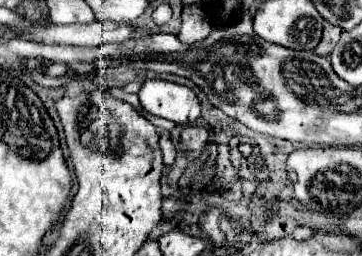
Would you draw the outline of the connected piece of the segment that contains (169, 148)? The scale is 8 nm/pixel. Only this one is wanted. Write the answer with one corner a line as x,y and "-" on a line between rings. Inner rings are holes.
168,131
162,133
162,137
160,137
160,147
162,147
162,153
164,153
164,165
170,167
170,165
174,163
174,159
176,159
176,149
174,149
174,143
170,141
168,135
170,135

